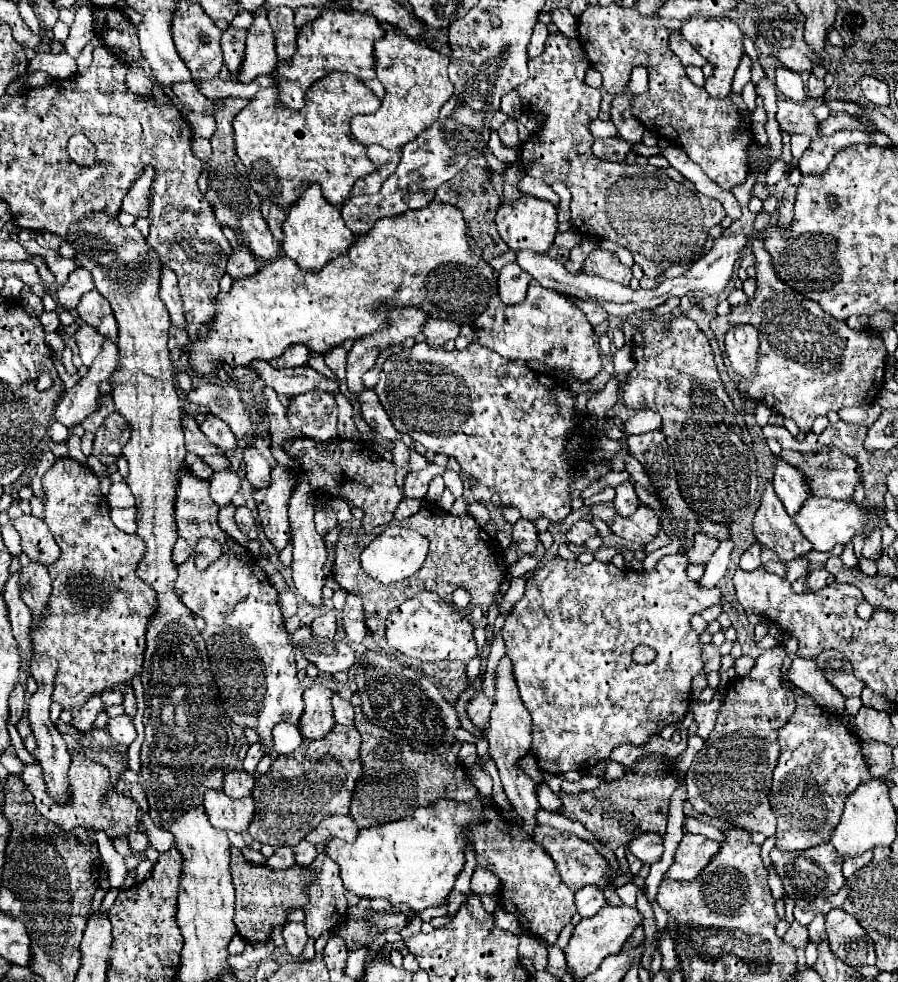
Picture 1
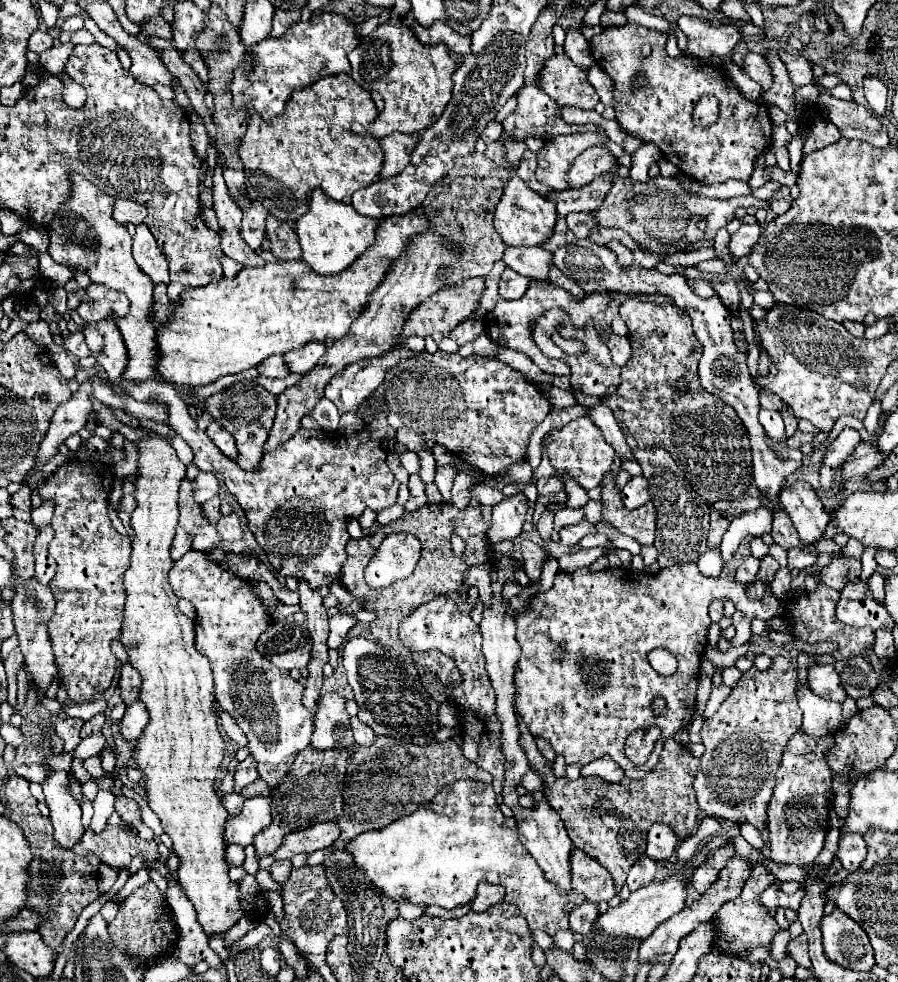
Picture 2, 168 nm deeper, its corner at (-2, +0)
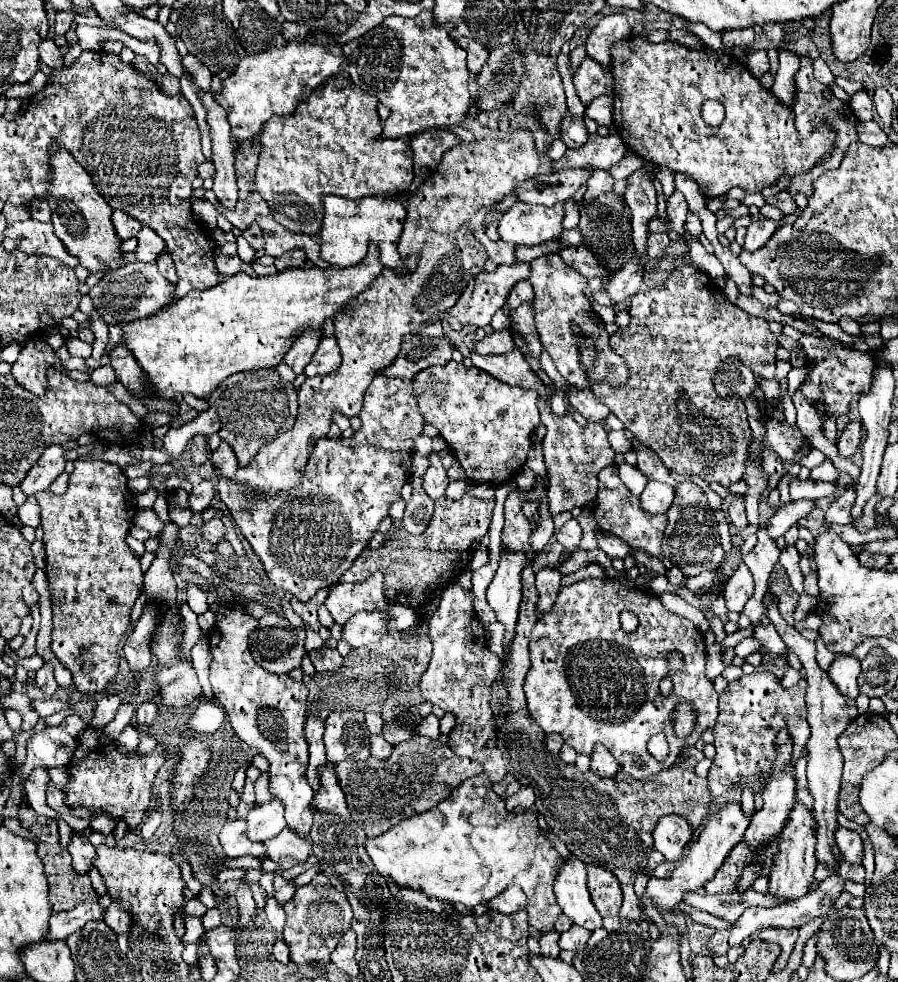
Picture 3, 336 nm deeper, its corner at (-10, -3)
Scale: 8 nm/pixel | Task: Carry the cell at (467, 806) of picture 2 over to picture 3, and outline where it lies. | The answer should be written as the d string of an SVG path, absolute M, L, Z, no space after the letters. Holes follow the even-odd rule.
M484 773L464 781L432 811L412 815L412 819L404 819L404 823L398 823L384 835L368 839L366 851L376 871L394 879L396 885L466 907L488 903L506 885L520 885L528 895L528 923L540 933L552 931L554 921L562 913L552 887L564 859L540 835L538 813L508 813L504 799L492 791L492 783Z

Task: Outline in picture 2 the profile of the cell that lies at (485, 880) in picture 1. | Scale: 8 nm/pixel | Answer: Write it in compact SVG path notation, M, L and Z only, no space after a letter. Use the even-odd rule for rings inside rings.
M480 882L476 898L472 900L472 910L482 912L482 910L486 910L492 904L498 904L502 900L504 900L504 888L496 886L496 884L490 884L490 882Z

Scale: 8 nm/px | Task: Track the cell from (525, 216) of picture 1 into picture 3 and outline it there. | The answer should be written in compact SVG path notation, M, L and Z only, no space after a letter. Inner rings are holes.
M516 203L498 221L500 239L514 245L540 245L556 239L562 229L564 207L556 203L552 207Z

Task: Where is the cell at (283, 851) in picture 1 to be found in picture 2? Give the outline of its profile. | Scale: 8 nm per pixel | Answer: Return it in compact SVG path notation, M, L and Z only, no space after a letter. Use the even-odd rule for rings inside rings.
M284 860L284 862L274 862L274 864L270 866L270 874L272 874L272 878L274 878L276 882L280 882L280 884L282 884L284 880L288 880L290 870L292 870L290 860Z

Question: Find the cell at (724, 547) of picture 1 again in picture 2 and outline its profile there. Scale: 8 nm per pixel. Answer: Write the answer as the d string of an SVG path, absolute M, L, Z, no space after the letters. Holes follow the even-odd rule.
M760 506L756 512L744 512L744 514L736 516L730 522L728 530L724 532L724 540L720 544L720 554L722 554L724 564L732 560L734 552L738 550L738 546L744 542L746 536L762 536L762 534L770 532L772 530L770 520L772 520L772 516L764 506Z

